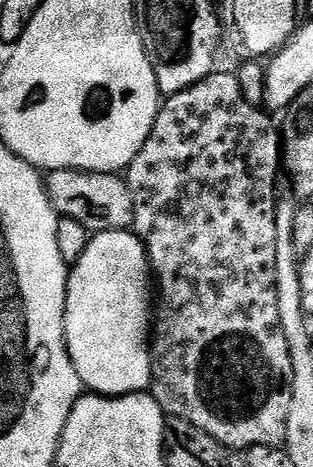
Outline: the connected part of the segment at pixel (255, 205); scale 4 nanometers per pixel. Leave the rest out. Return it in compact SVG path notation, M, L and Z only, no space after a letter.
M237 72L209 73L200 83L179 93L169 94L161 102L152 131L140 147L128 170L128 184L135 195L140 195L134 211L133 232L146 247L153 280L156 282L156 316L152 321L152 375L149 392L163 414L179 417L212 435L230 449L247 451L257 445L281 446L288 431L288 411L292 408L293 369L288 342L281 330L276 281L276 205L280 184L282 143L280 129L265 108L248 103L240 91Z

